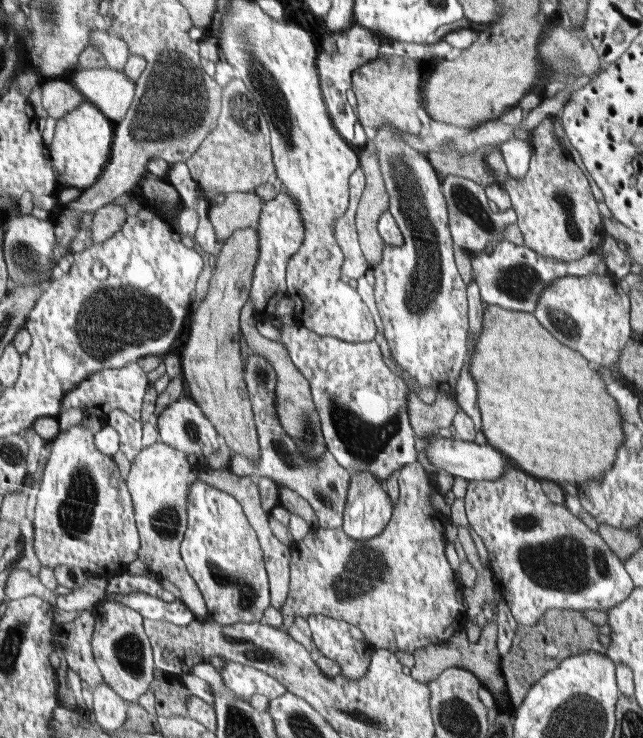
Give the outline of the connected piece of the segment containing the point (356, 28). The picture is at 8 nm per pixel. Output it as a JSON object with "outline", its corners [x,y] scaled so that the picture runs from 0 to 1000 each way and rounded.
{"outline":[[[547,33],[544,38],[532,41],[521,47],[523,60],[526,66],[519,72],[519,77],[496,76],[495,77],[495,103],[498,103],[498,119],[501,119],[501,131],[507,146],[510,146],[510,154],[513,154],[513,163],[523,173],[523,179],[535,187],[538,195],[544,201],[551,201],[551,168],[554,168],[554,157],[551,156],[551,148],[541,140],[538,122],[546,119],[546,103],[547,98],[565,87],[579,84],[585,80],[588,73],[588,65],[594,60],[594,54],[585,49],[580,42],[572,41],[569,37],[557,33]]]}

